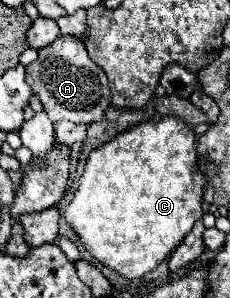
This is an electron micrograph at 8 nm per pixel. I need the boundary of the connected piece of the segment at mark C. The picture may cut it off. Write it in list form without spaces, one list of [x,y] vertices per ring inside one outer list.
[[[164,116],[160,120],[136,124],[90,152],[78,190],[64,216],[94,258],[128,280],[134,280],[152,272],[176,250],[178,242],[182,242],[192,226],[204,216],[202,196],[208,182],[198,168],[196,142],[198,136],[192,126],[174,116]]]

